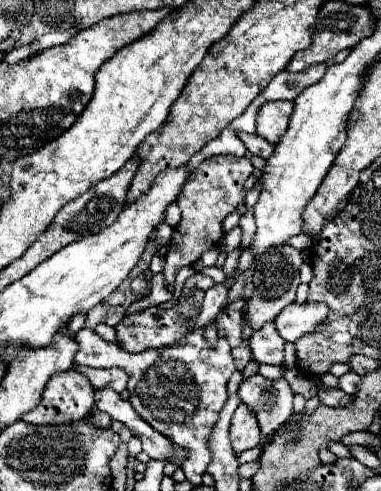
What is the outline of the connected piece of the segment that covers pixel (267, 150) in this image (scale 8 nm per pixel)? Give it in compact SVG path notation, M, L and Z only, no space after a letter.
M240 133L240 139L244 141L244 145L246 145L246 149L248 149L250 155L258 155L258 157L266 159L266 157L272 155L272 151L274 151L274 145L268 143L266 139L262 139L262 137L256 135L256 133L254 133L254 135Z

